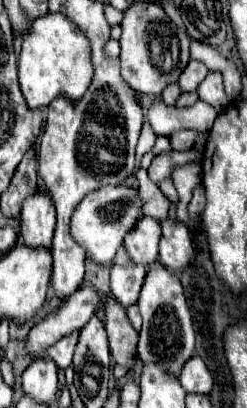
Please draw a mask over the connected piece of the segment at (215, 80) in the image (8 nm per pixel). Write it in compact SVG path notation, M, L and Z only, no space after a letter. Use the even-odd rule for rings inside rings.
M208 72L208 76L204 78L204 82L198 86L198 94L200 100L214 106L218 112L224 110L230 100L224 94L224 86L222 86L222 74L220 72Z

